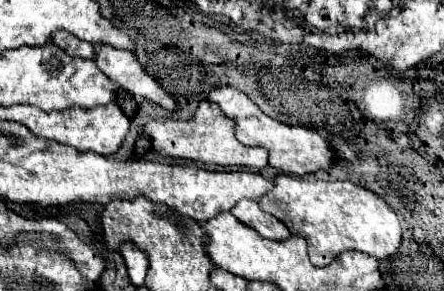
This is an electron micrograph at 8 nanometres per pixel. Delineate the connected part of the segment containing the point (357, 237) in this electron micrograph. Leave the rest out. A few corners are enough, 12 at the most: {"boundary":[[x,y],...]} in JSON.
{"boundary":[[272,177],[256,205],[308,243],[340,251],[396,253],[396,213],[350,181]]}

